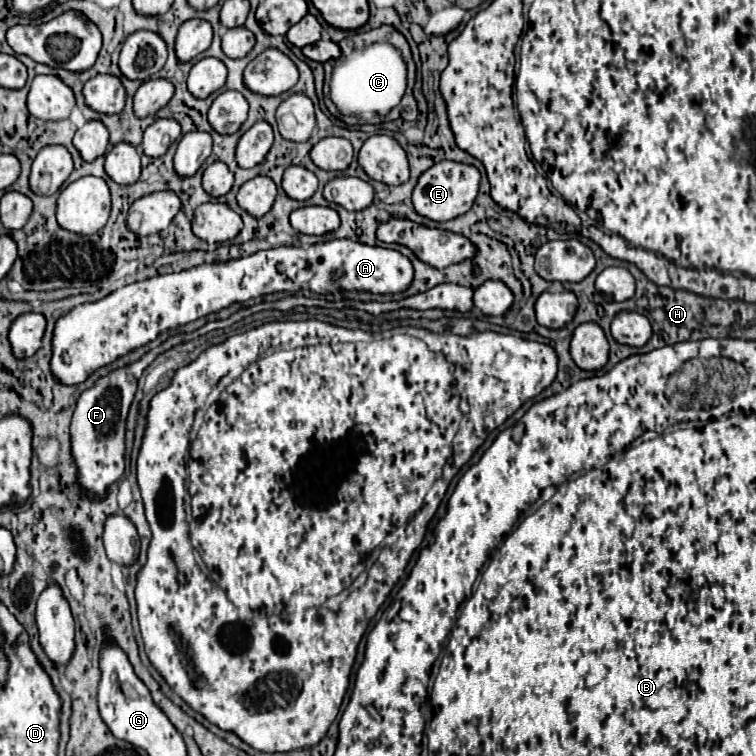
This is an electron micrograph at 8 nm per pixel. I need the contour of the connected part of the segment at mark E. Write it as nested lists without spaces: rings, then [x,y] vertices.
[[[440,161],[420,175],[412,193],[412,203],[420,215],[430,217],[434,221],[448,221],[466,213],[472,207],[478,193],[478,185],[480,171],[474,165],[462,165],[458,161]]]

